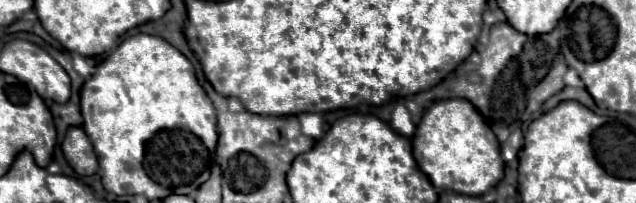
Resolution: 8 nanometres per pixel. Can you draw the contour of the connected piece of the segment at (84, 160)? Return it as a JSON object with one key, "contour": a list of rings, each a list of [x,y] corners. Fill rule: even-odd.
{"contour":[[[70,128],[64,142],[62,152],[68,160],[68,164],[74,168],[80,176],[92,176],[98,170],[98,158],[92,150],[92,144],[82,128]]]}

